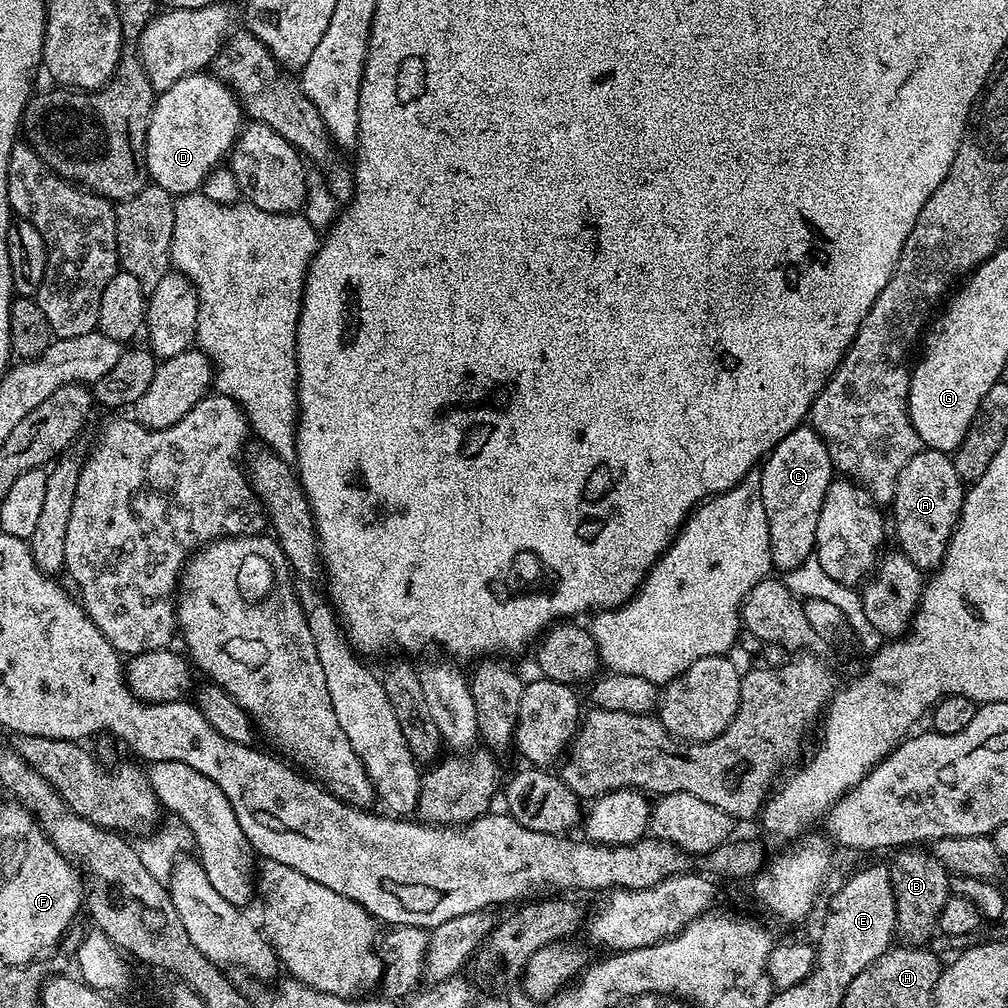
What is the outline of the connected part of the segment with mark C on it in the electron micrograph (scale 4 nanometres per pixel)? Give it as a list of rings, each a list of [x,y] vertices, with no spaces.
[[[801,426],[790,430],[782,442],[768,453],[759,469],[762,482],[762,506],[766,506],[766,522],[770,526],[770,554],[773,569],[789,570],[802,566],[814,556],[815,531],[818,529],[818,516],[821,513],[827,488],[834,479],[834,469],[830,454],[822,438],[810,426]]]

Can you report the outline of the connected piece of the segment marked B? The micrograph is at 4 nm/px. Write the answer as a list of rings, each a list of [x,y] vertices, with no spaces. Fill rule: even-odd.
[[[905,846],[895,853],[888,864],[888,876],[892,880],[896,903],[896,927],[908,936],[920,936],[937,927],[940,911],[950,895],[950,874],[934,858],[931,851],[920,846]]]

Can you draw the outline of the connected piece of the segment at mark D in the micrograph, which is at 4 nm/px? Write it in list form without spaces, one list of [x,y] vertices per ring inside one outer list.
[[[212,74],[187,76],[174,82],[170,90],[159,93],[156,97],[156,104],[152,108],[144,151],[151,183],[172,193],[176,198],[185,196],[188,192],[203,189],[206,174],[210,174],[210,170],[223,161],[220,160],[223,156],[225,159],[231,153],[232,144],[240,135],[242,127],[240,116],[242,117],[242,109],[235,92]]]

